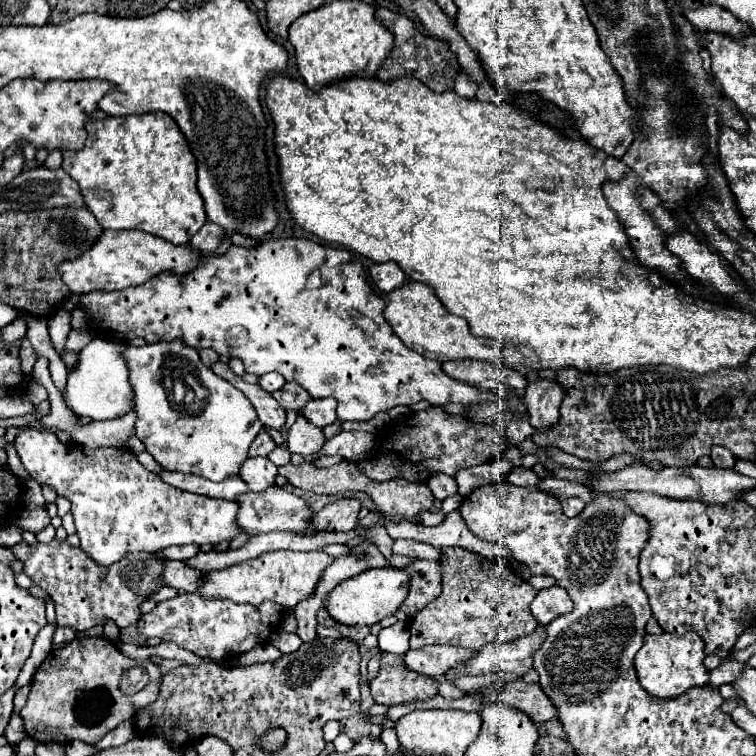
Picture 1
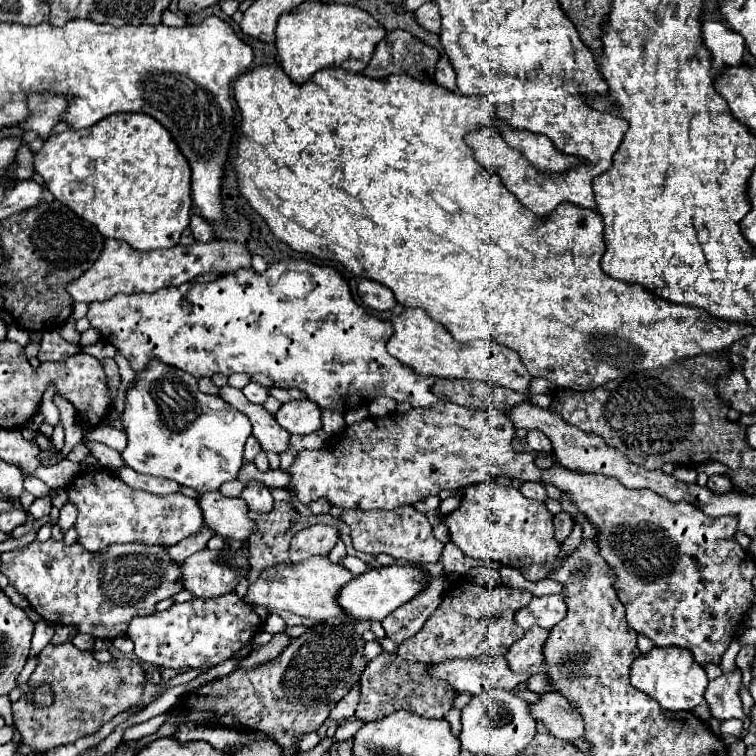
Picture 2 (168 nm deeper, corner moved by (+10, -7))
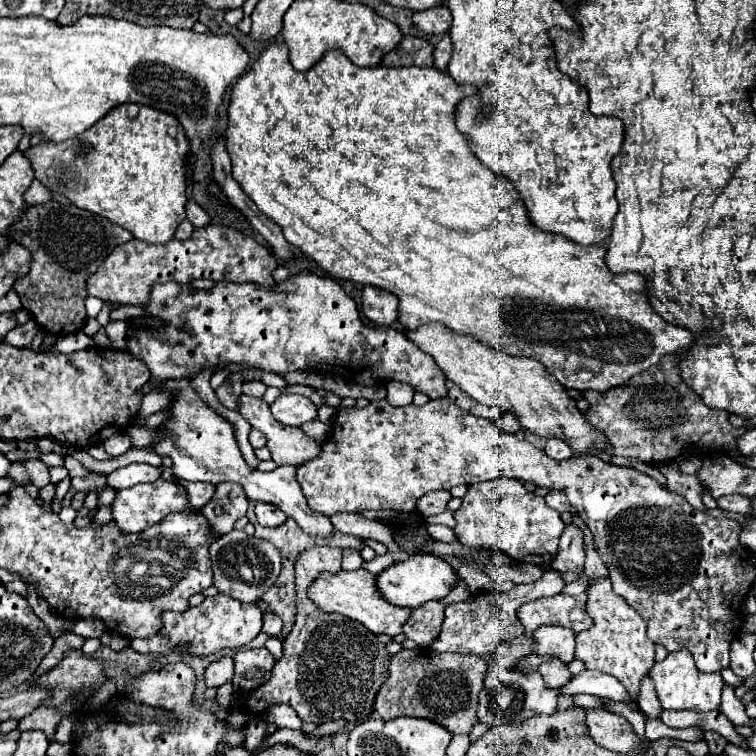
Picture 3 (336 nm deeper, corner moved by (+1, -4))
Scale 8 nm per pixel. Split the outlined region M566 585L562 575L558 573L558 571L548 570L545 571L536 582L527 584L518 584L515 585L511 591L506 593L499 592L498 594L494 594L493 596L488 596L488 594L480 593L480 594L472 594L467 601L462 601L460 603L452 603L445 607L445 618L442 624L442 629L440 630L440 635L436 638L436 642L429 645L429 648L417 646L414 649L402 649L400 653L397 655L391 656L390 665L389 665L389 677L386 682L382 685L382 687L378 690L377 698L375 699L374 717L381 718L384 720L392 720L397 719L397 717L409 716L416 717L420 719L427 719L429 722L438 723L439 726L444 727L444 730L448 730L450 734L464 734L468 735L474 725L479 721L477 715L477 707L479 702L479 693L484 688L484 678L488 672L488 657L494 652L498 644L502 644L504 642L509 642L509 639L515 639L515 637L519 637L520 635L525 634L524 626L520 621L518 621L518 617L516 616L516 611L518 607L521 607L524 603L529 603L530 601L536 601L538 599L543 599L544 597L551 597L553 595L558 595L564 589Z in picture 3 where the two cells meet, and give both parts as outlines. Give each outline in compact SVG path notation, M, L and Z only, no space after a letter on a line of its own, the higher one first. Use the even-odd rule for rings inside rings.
M548 570L545 571L536 582L527 584L515 585L511 591L506 593L499 592L493 596L488 596L488 594L472 594L467 601L462 601L460 603L452 603L445 607L445 618L442 624L442 629L440 630L440 635L436 638L436 642L429 645L430 650L442 652L453 652L454 654L474 654L479 657L488 659L489 655L494 652L498 644L504 642L509 642L509 639L515 639L520 635L525 634L524 626L518 617L516 616L516 611L518 607L521 607L524 603L529 603L530 601L536 601L538 599L543 599L544 597L551 597L553 595L558 595L564 589L566 585L562 575L558 571Z
M417 646L414 649L402 649L397 655L391 656L389 665L389 677L378 690L375 699L374 717L384 720L397 719L397 717L409 716L427 719L429 722L438 723L450 734L468 735L474 725L479 721L477 707L479 693L484 688L484 678L488 672L488 659L474 654L454 654L430 650L430 648Z

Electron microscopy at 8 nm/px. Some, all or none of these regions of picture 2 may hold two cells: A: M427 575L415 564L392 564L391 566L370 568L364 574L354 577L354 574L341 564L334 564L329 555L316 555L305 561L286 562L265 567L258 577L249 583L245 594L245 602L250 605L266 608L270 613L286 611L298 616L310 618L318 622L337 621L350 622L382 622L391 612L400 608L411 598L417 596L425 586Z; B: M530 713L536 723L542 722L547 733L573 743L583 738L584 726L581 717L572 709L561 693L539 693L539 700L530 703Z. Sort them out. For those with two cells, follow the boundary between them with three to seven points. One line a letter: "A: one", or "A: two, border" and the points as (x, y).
A: two, border (354, 577), (338, 592), (335, 599), (348, 621)
B: one

